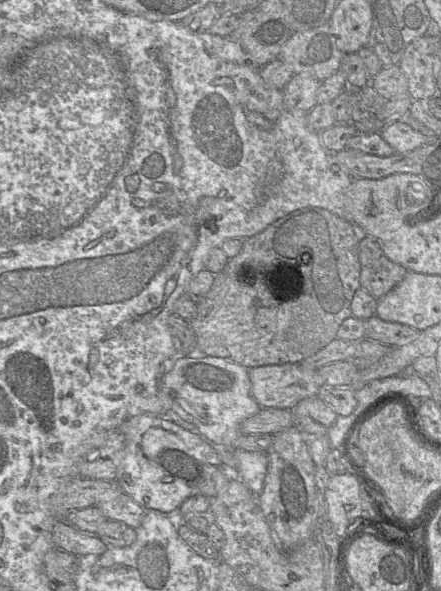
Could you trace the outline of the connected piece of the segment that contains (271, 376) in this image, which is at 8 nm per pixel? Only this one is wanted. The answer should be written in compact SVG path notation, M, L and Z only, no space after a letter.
M299 363L264 365L248 369L251 393L261 408L291 410L301 400L317 396L322 387L317 374L318 369L305 368Z

